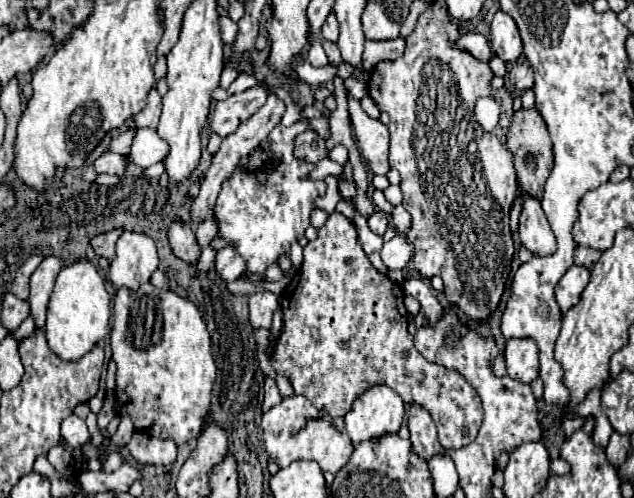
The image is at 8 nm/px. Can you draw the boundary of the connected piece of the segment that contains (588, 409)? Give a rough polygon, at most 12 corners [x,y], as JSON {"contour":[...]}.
{"contour":[[586,402],[576,408],[580,416],[590,414],[596,418],[592,438],[596,446],[608,444],[614,428],[610,426],[602,406],[588,406]]}

